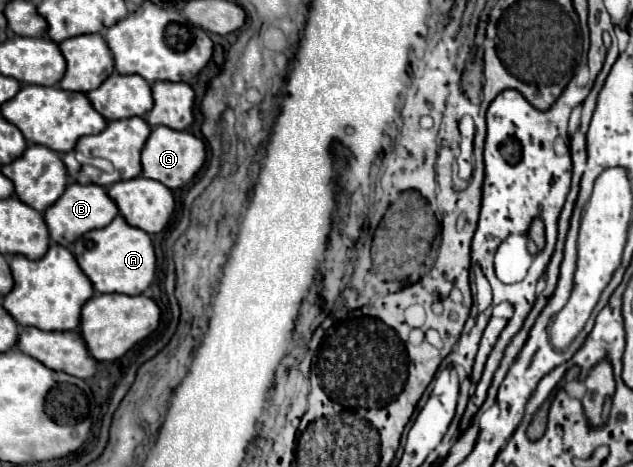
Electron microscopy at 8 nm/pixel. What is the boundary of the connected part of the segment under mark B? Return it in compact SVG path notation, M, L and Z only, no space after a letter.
M73 183L65 189L65 193L45 211L45 223L49 227L51 239L63 247L71 247L83 233L93 231L93 229L103 229L107 227L115 215L119 213L115 201L107 195L105 187L101 185L79 185Z

